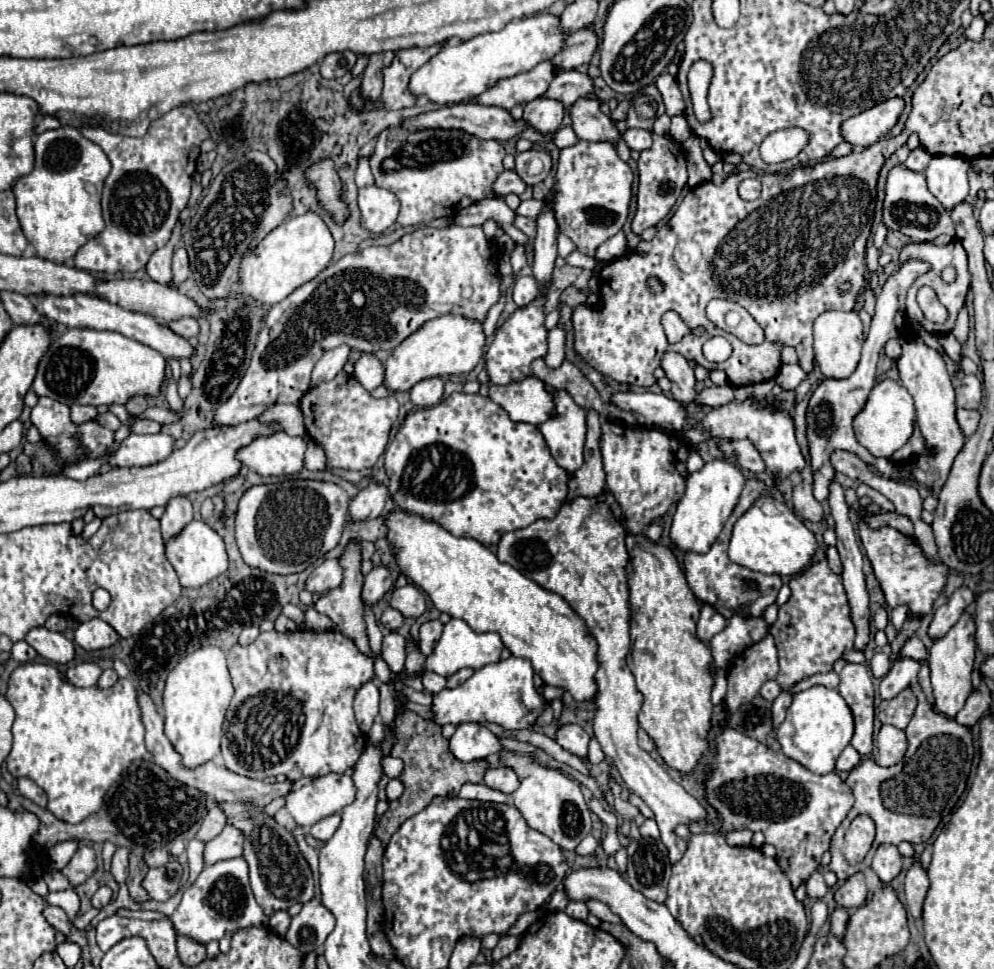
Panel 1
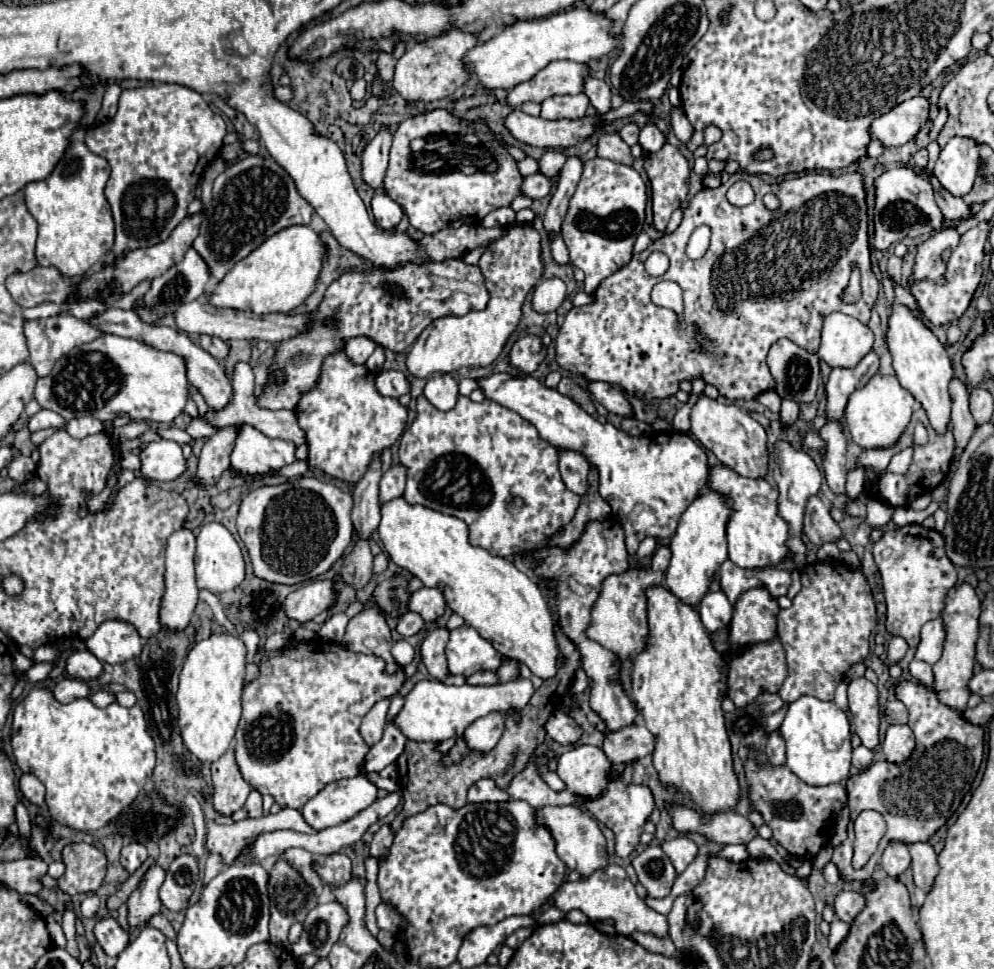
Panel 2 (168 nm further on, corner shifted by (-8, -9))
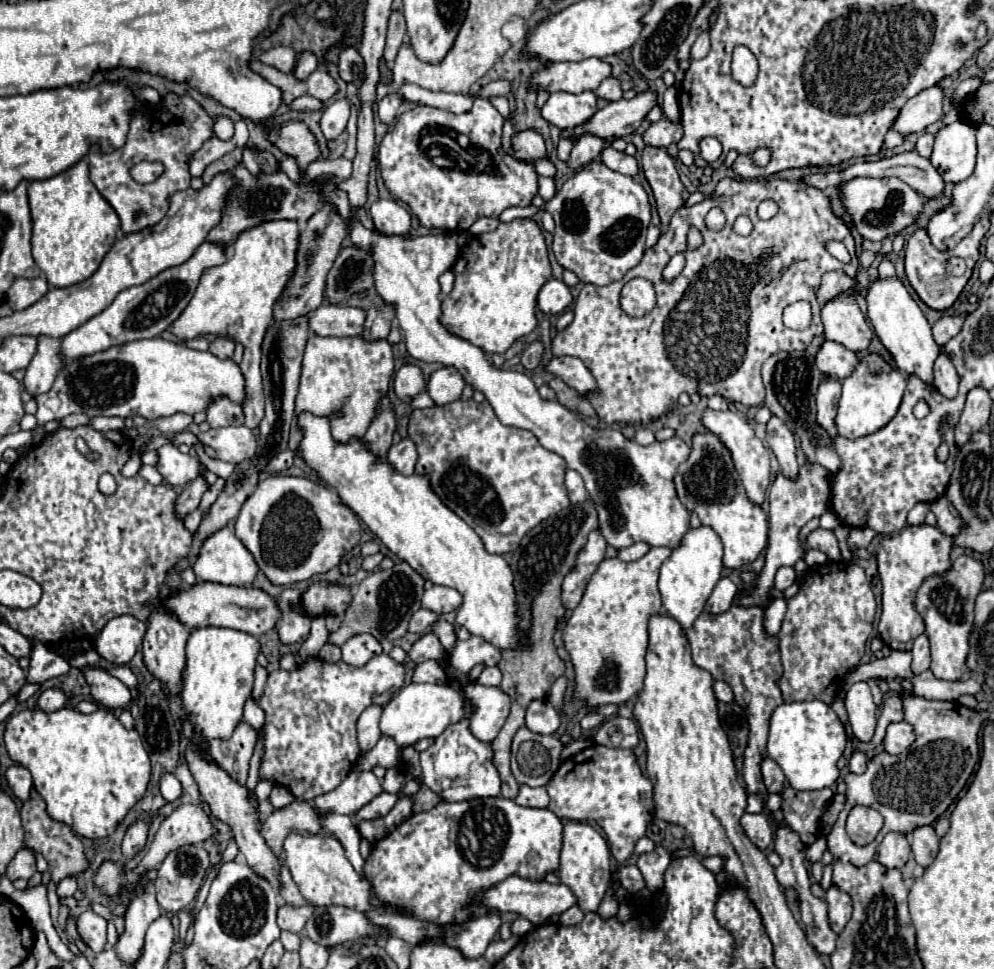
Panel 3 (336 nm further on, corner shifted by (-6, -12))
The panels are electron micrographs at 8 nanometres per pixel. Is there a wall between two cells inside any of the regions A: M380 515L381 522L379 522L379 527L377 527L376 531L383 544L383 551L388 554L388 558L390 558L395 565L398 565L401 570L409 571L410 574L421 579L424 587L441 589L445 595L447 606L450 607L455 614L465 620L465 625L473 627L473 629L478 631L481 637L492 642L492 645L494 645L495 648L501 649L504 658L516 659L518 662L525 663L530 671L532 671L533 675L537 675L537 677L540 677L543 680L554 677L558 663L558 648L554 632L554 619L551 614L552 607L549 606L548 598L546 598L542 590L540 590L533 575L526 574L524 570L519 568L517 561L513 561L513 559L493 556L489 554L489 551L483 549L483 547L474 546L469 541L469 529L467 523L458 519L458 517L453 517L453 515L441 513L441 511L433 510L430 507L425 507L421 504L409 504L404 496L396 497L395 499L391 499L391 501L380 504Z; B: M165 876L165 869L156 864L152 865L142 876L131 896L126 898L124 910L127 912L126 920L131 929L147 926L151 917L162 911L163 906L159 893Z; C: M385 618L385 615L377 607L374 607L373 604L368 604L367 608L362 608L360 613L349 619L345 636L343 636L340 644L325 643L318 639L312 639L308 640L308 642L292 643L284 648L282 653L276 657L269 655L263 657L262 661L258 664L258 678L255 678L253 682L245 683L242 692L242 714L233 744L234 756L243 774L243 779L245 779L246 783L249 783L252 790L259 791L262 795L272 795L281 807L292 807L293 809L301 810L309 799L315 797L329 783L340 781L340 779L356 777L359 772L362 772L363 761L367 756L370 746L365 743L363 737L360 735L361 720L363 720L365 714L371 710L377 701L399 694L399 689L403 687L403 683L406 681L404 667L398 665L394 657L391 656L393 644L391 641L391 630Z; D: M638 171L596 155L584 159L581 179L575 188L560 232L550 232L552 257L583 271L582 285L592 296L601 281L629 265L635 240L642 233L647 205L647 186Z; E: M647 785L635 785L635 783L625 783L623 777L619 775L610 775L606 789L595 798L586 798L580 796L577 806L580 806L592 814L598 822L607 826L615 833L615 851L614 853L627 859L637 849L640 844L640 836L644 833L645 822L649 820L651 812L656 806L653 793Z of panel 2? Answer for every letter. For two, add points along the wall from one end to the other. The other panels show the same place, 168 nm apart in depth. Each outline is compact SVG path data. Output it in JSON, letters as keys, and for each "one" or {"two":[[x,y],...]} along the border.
{"A":"one","B":"one","C":{"two":[[339,644],[355,652],[380,657],[389,672],[394,672],[400,666]]},"D":{"two":[[560,232],[562,241],[568,251],[569,263]]},"E":"one"}

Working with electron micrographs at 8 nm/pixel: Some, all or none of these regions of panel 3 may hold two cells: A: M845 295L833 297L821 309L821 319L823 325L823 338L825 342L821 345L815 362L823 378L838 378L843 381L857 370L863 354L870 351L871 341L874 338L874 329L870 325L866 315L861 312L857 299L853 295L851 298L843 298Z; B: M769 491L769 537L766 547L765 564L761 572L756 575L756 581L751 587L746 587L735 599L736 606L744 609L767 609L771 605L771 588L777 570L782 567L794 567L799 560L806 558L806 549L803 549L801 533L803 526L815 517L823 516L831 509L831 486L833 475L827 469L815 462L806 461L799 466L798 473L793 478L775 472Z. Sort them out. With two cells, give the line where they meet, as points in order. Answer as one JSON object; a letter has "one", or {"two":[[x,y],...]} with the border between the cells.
{"A":{"two":[[825,341],[835,341],[859,355]]},"B":"one"}

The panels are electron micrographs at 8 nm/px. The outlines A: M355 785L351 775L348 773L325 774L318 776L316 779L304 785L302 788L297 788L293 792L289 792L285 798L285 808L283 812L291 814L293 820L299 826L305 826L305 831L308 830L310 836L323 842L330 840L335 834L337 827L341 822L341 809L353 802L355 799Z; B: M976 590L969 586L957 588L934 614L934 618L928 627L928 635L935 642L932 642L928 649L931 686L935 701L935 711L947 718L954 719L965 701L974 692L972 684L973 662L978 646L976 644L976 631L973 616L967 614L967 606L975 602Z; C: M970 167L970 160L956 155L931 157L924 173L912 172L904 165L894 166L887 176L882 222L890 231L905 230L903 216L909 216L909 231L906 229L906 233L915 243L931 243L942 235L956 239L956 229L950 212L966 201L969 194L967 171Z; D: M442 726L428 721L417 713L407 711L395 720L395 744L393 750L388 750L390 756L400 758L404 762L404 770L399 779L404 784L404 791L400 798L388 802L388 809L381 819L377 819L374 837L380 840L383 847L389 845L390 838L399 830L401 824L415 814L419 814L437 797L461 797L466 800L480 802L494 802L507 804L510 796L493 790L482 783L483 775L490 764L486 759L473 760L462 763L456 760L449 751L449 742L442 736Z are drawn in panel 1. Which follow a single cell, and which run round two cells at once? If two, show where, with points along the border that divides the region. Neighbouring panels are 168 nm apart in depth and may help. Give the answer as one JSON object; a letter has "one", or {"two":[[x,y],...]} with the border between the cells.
{"A":{"two":[[339,813],[333,813],[319,819],[308,830]]},"B":{"two":[[965,613],[943,635],[934,639]]},"C":{"two":[[924,173],[928,191],[949,212]]},"D":{"two":[[481,783],[466,782],[460,788],[458,796]]}}

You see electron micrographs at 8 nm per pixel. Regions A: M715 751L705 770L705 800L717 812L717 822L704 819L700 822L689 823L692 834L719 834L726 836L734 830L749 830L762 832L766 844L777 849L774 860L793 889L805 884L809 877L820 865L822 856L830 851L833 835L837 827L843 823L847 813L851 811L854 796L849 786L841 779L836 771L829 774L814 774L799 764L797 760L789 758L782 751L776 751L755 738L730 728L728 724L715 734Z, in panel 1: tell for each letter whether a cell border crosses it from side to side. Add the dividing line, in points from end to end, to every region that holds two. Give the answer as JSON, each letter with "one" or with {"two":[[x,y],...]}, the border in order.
{"A":"one"}

